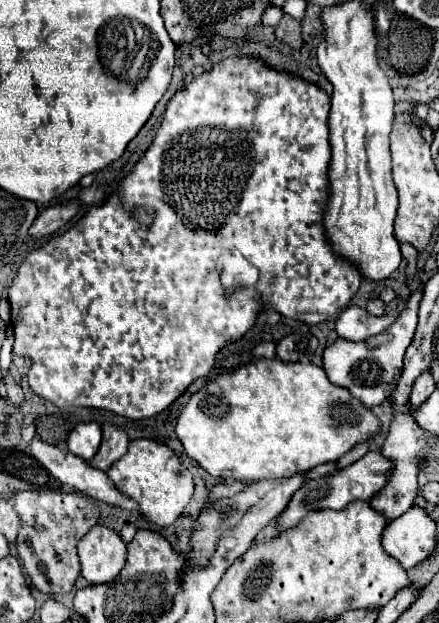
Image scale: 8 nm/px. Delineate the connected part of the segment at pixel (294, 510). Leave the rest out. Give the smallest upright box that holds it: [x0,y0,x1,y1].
[278,450,394,530]

